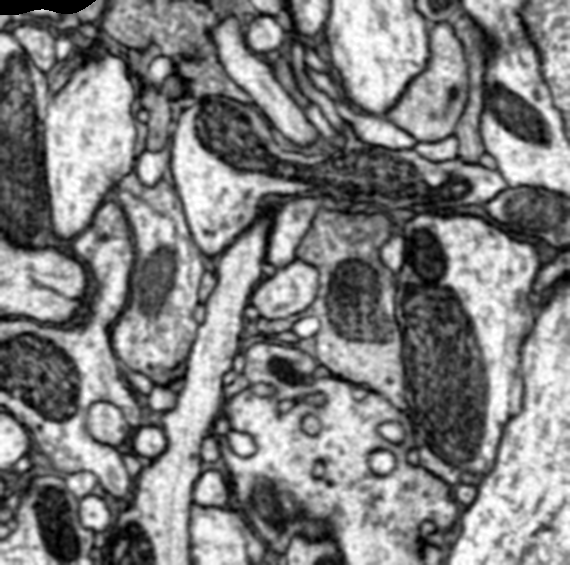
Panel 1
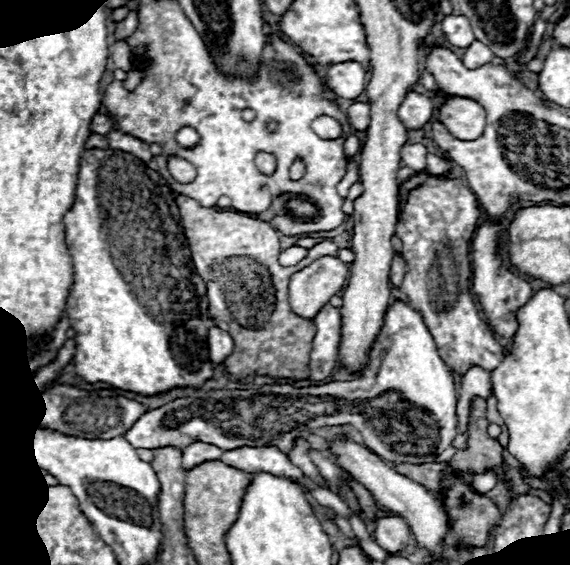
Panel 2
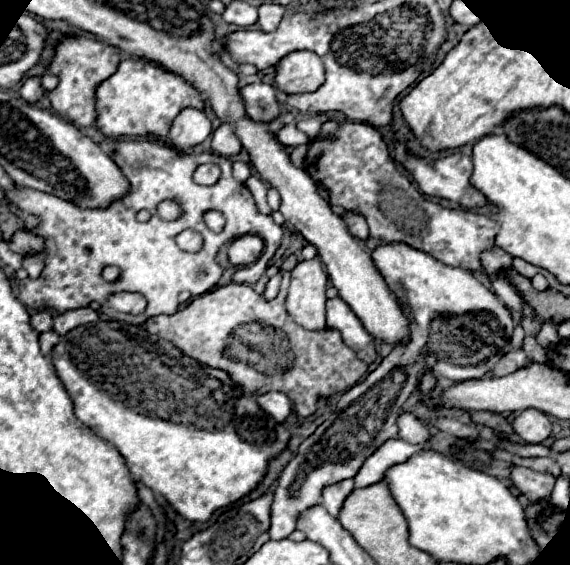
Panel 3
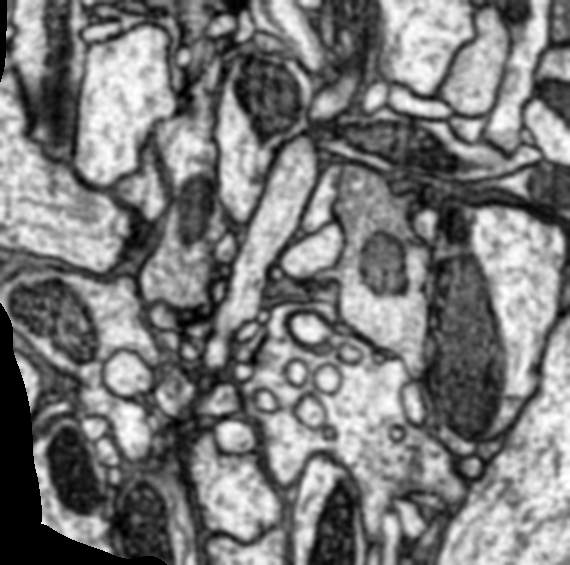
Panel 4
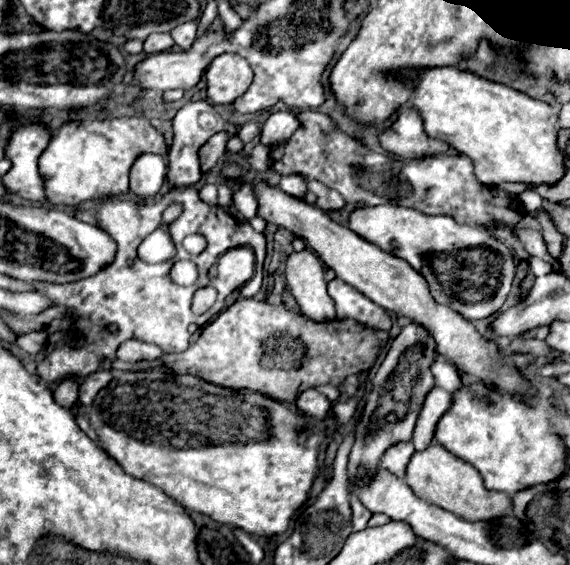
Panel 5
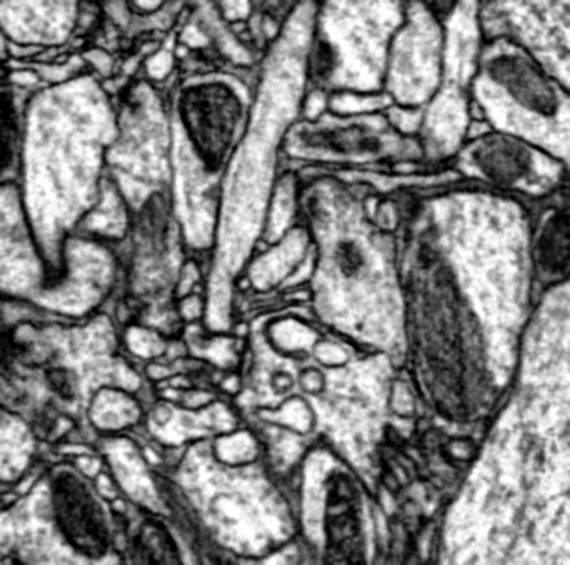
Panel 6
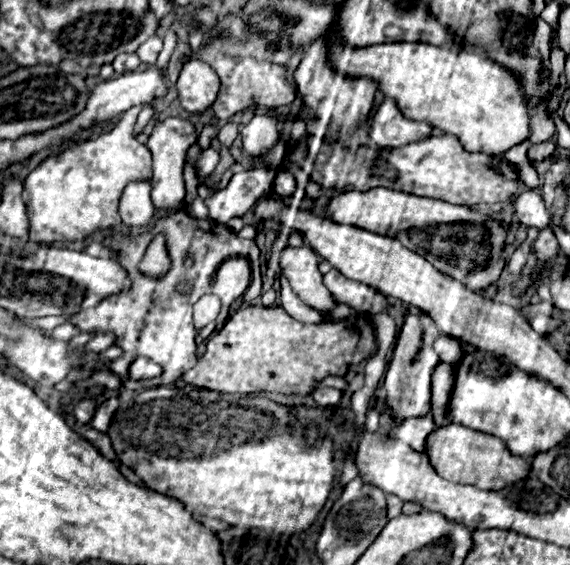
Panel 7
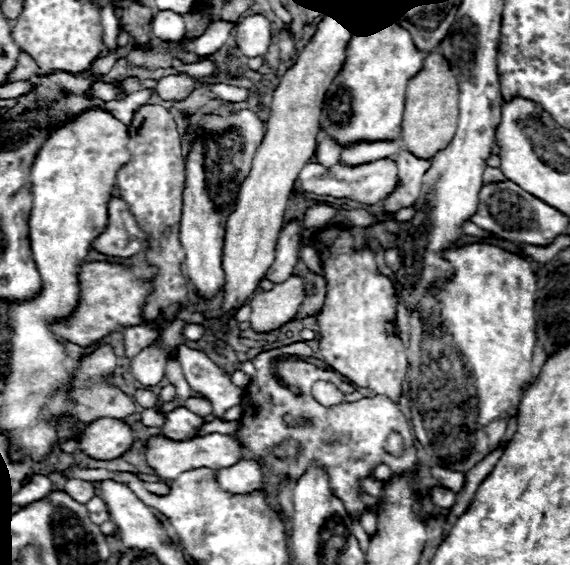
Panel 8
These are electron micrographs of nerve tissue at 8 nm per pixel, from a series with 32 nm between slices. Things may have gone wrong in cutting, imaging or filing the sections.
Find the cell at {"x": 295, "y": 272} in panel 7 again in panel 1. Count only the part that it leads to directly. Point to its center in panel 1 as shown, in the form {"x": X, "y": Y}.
{"x": 292, "y": 290}

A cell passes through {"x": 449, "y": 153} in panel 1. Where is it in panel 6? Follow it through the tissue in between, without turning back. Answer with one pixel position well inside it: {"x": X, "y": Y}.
{"x": 407, "y": 121}

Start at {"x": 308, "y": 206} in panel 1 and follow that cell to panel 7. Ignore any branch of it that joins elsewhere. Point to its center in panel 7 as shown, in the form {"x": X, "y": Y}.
{"x": 361, "y": 298}

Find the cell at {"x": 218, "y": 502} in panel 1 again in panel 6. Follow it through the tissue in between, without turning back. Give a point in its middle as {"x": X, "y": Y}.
{"x": 243, "y": 446}

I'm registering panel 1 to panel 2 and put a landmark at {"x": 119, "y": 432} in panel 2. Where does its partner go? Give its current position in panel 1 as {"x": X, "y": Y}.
{"x": 509, "y": 189}

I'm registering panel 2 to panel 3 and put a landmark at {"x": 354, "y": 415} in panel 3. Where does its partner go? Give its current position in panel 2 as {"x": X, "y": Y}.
{"x": 269, "y": 404}

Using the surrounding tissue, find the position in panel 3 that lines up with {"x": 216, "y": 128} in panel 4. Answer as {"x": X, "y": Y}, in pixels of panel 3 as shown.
{"x": 464, "y": 274}

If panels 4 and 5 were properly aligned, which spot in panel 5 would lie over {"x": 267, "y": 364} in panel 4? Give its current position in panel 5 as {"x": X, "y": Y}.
{"x": 210, "y": 217}

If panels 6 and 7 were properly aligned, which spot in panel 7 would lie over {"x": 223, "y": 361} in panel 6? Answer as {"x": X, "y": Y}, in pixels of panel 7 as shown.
{"x": 222, "y": 205}

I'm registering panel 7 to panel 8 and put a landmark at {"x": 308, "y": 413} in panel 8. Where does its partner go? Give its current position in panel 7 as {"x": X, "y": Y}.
{"x": 189, "y": 286}

